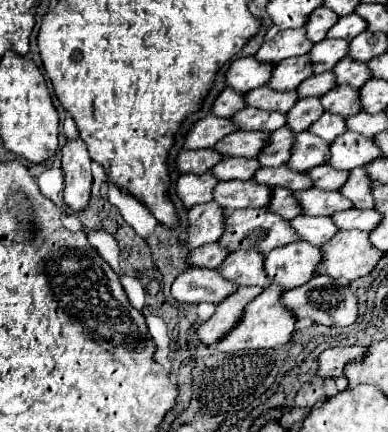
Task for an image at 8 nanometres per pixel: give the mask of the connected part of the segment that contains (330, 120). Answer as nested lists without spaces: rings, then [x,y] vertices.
[[[325,112],[311,128],[309,128],[311,134],[327,140],[327,142],[333,142],[337,136],[345,134],[347,128],[345,128],[345,118],[343,116],[333,116],[329,112]]]

